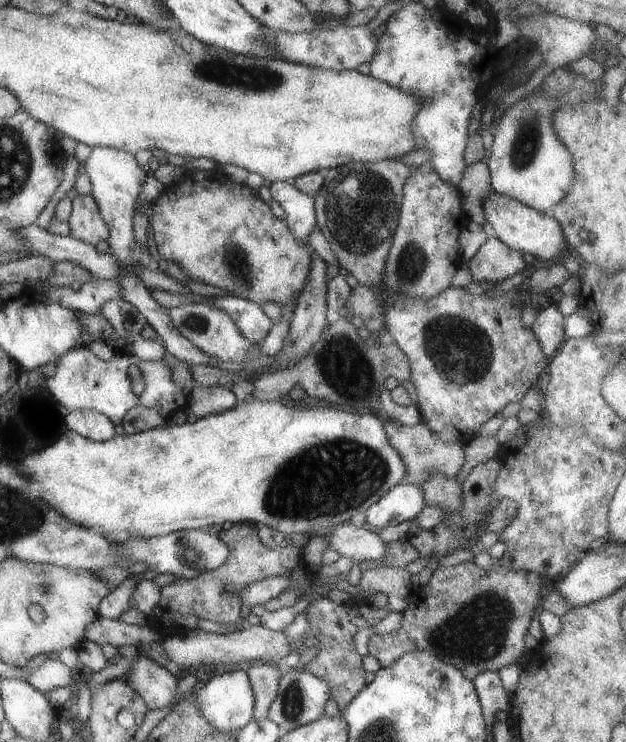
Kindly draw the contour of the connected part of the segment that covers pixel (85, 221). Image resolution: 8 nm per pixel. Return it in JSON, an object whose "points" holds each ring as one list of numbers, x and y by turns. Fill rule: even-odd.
{"points":[[77,194,71,202,71,210,67,219,69,236,95,246,99,240,106,240,109,234,105,222,99,212,91,195,79,196]]}

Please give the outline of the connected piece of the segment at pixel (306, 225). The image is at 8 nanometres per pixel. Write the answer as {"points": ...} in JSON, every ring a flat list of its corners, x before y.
{"points":[[282,180,270,182,270,197,281,207,283,219,291,236,297,242,303,242,308,246,309,234,316,227,316,216,314,215,313,200,307,194,299,192,293,183]]}

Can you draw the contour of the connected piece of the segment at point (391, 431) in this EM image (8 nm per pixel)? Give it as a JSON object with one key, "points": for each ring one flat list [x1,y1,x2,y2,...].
{"points":[[383,418,383,430,385,438,389,442,389,446,399,454,403,466,405,466,405,474,403,477,410,481,411,486,417,486,419,490,423,490,423,482,427,480,430,472,439,472,447,478,455,477,455,474,463,464,463,449,457,444,443,444,437,434,429,432,421,421,413,426,403,426,397,422,391,422,387,418]]}

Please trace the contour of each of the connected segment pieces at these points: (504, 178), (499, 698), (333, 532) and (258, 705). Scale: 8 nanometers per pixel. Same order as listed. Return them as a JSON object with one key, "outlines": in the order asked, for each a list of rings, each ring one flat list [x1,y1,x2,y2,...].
{"outlines":[[[537,89,509,106,495,122,491,148,483,158,488,168,489,186,495,194,503,194,523,206,547,215,551,215,551,208,567,194,567,188,571,184,571,156,551,130,551,114,556,108,557,100,541,94]],[[486,670,472,680,477,698,479,699,484,722,489,726,496,710,511,708,509,694,501,687,497,671]],[[343,522,324,533,331,550,355,563,363,560,381,560,385,556,385,543,372,531]],[[254,661,249,664,246,676,255,698,255,710,252,720,266,716,273,698,275,698,277,685,283,673,281,665,275,663]]]}

